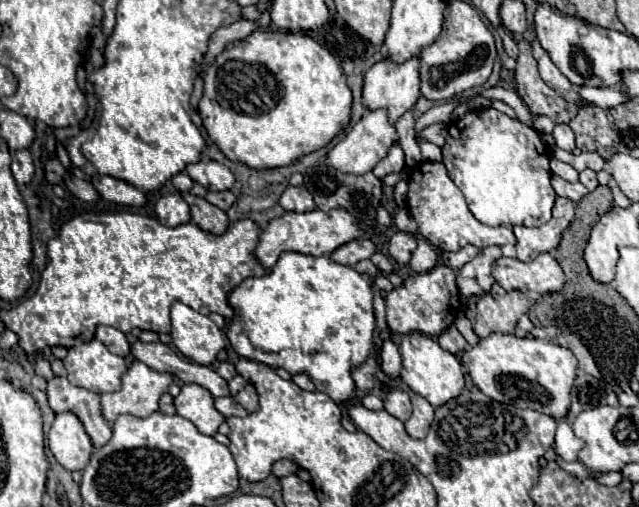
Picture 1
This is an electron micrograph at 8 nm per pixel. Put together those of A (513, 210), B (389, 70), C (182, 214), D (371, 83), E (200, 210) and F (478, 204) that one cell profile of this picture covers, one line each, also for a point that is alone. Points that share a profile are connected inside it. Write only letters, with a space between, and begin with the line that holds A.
A F
B D
C
E

